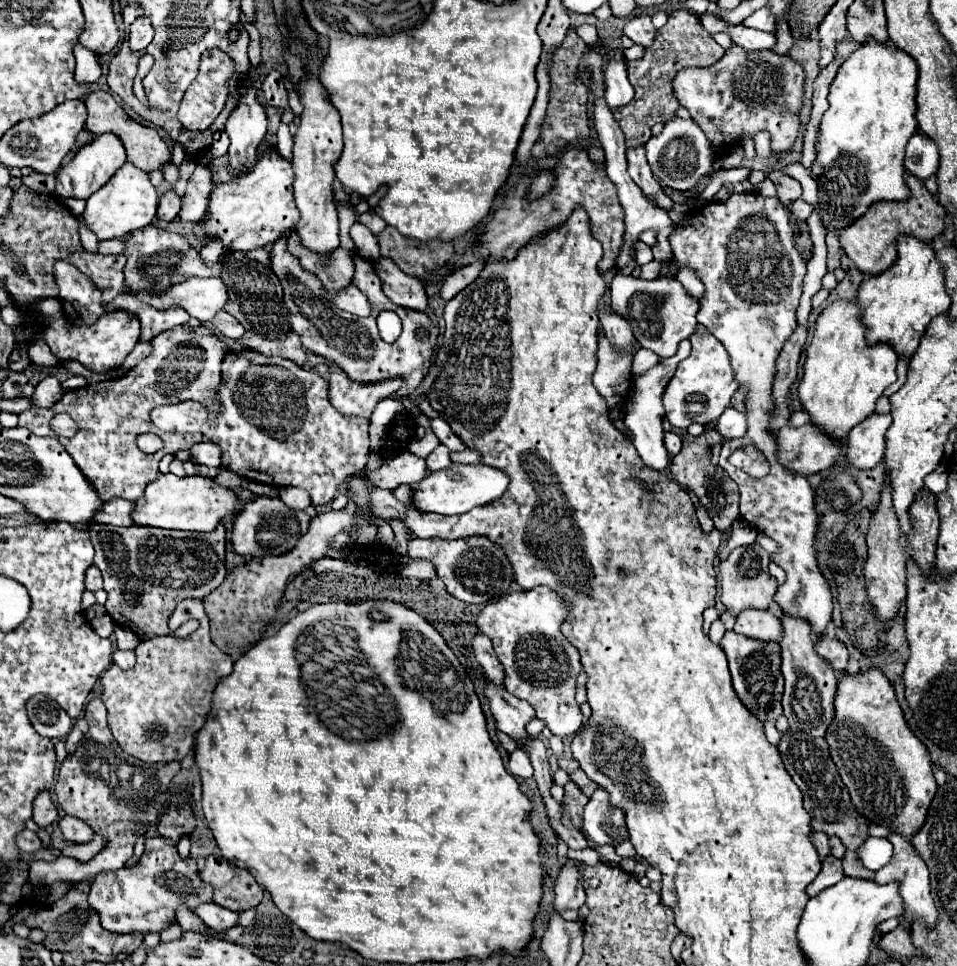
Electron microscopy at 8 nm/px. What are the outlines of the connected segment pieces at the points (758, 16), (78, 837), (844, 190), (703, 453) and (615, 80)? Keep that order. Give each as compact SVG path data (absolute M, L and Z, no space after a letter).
M764 6L758 12L754 12L750 18L746 18L744 26L764 30L764 32L772 32L774 30L774 20L770 20L770 12L766 12L766 6Z
M64 816L62 820L58 820L58 826L62 828L62 834L64 834L66 840L84 844L84 842L90 842L94 838L92 828L86 822L82 822L82 820L74 818L74 816Z
M868 40L868 44L862 44L856 52L852 52L846 62L840 66L838 74L834 76L832 84L830 84L830 94L828 94L828 102L830 102L830 108L826 110L822 122L820 122L820 132L818 132L818 138L816 138L816 160L810 168L810 174L812 178L818 182L818 206L820 206L820 218L822 218L822 226L826 228L826 232L840 232L844 230L846 226L850 226L854 220L858 220L860 216L866 214L866 210L876 204L876 202L882 202L882 200L906 200L908 196L908 186L904 182L904 150L906 150L906 144L910 140L910 136L916 132L916 122L914 122L914 80L918 78L918 70L916 70L916 64L910 60L910 56L906 56L906 52L898 50L898 48L890 48L888 44L874 44L874 40Z
M710 430L710 432L706 432L698 438L694 438L690 434L684 434L682 436L682 450L670 462L670 474L680 486L692 490L698 496L700 504L706 506L706 510L710 512L710 518L714 520L714 526L720 532L726 532L732 526L732 522L738 518L740 494L738 494L738 486L734 484L734 480L730 476L726 476L726 472L722 472L722 468L714 466L712 460L710 460L710 448L716 442L722 442L722 436L716 430Z
M606 60L604 64L604 78L606 78L606 102L610 110L622 108L634 98L634 88L626 76L626 64L618 60Z

